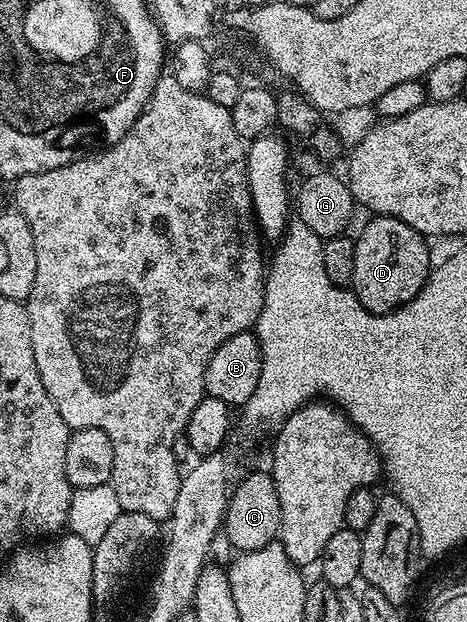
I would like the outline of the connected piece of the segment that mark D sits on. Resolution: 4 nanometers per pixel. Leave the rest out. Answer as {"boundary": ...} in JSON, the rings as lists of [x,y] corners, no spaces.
{"boundary":[[[373,215],[354,240],[353,294],[372,313],[389,313],[406,305],[425,285],[430,275],[430,242],[416,233],[407,223],[394,217]]]}

